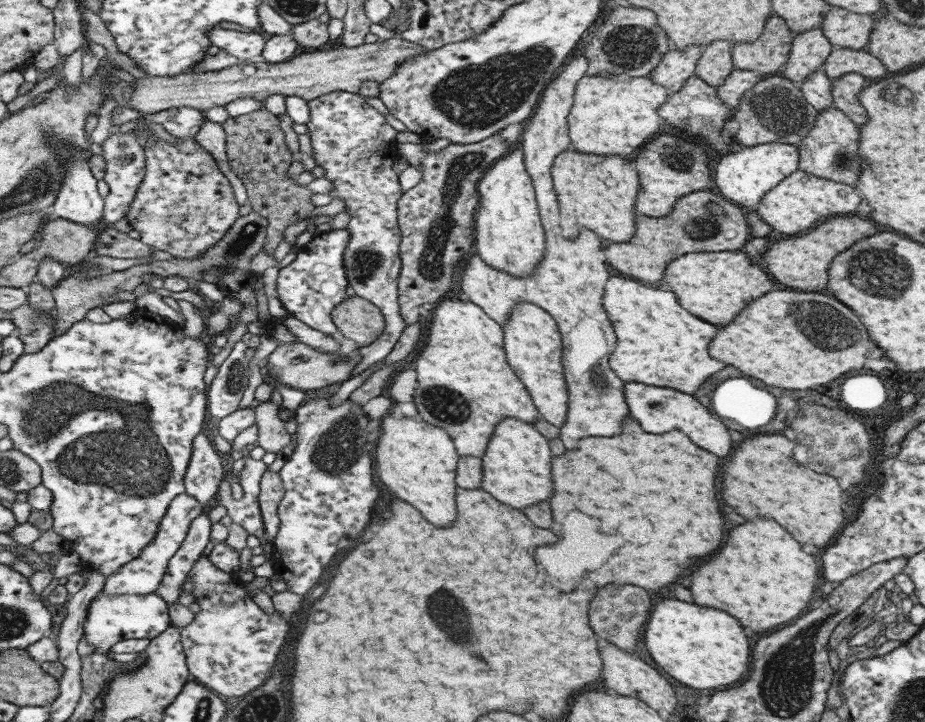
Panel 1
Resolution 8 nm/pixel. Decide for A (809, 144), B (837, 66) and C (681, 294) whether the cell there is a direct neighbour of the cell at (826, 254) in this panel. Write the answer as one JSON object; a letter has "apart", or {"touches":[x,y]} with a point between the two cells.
{"A":"apart","B":"apart","C":{"touches":[773,279]}}

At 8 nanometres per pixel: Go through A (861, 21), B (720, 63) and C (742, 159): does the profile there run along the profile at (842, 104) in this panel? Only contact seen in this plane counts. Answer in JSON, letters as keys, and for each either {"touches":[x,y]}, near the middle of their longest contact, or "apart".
{"A":"apart","B":"apart","C":"apart"}

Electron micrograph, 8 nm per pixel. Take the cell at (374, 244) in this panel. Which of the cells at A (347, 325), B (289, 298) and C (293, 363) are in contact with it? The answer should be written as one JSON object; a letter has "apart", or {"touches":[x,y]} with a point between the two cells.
{"A":{"touches":[380,313]},"B":{"touches":[342,257]},"C":{"touches":[357,362]}}

